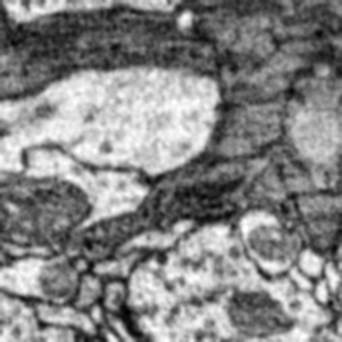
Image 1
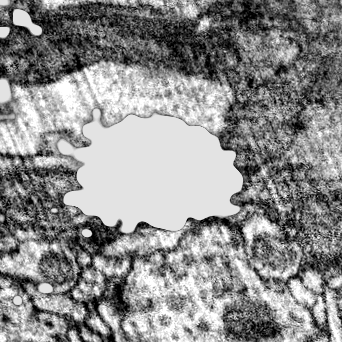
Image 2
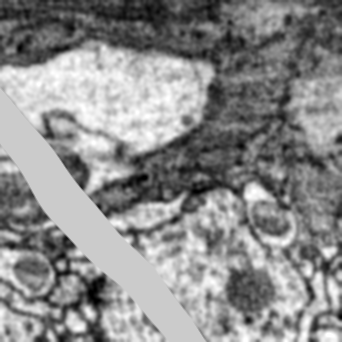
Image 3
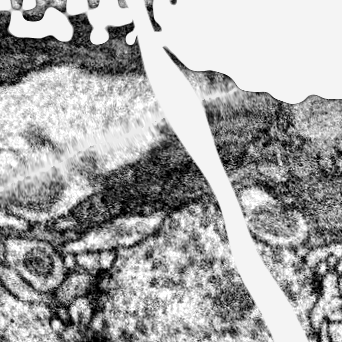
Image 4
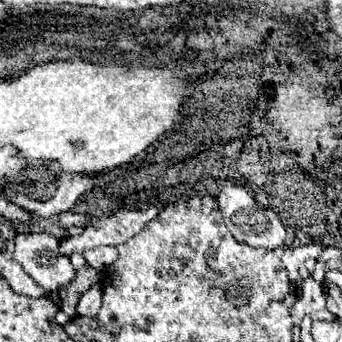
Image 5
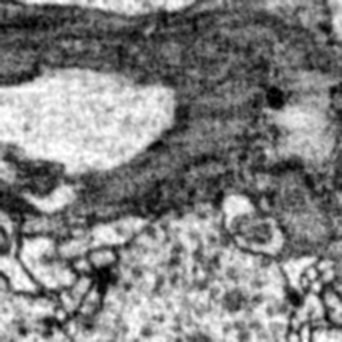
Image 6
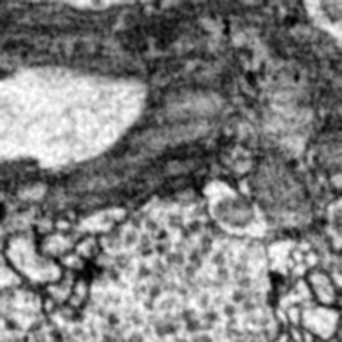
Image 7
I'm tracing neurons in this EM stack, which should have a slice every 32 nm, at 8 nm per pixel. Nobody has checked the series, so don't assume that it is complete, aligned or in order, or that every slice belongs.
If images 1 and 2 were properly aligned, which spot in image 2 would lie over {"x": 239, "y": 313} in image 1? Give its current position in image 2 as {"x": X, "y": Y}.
{"x": 234, "y": 318}

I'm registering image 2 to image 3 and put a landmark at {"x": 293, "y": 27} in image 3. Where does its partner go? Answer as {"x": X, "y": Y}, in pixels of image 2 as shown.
{"x": 299, "y": 66}

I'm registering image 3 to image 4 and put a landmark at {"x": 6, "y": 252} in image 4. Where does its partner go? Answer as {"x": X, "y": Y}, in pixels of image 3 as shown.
{"x": 0, "y": 262}

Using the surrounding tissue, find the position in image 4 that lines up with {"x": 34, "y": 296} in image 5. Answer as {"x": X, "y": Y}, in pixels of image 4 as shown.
{"x": 29, "y": 299}

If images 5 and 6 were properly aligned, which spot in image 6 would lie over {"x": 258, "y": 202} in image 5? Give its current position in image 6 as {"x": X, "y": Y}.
{"x": 262, "y": 209}

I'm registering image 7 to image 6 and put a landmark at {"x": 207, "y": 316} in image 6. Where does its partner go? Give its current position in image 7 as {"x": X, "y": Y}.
{"x": 195, "y": 302}

